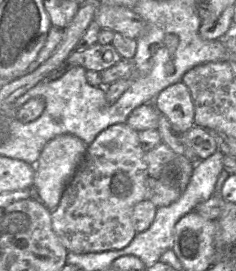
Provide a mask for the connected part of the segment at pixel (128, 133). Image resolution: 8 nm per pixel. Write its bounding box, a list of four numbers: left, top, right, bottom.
[51,124,147,254]

